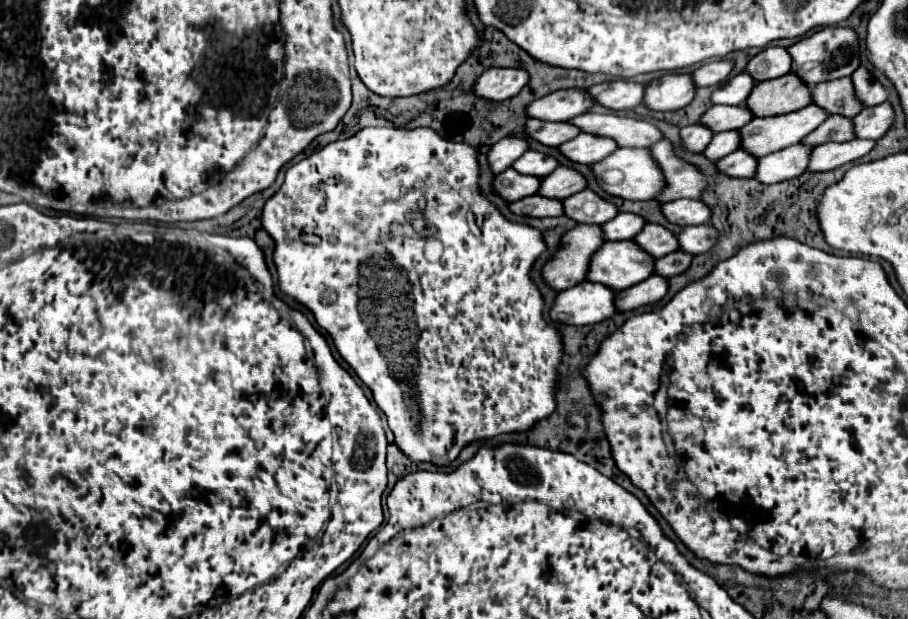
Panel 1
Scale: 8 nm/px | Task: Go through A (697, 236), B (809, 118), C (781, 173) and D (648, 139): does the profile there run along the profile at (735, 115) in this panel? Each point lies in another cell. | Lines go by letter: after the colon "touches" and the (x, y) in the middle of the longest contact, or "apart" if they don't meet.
A: apart
B: touches (745, 124)
C: apart
D: apart

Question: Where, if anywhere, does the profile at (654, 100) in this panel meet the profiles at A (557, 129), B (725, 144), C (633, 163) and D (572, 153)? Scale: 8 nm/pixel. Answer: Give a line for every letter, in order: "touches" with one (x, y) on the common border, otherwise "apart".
A: apart
B: apart
C: apart
D: apart

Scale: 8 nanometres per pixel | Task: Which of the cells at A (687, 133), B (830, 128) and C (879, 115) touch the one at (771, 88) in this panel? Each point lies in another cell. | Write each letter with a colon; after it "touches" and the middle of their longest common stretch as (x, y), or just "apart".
A: apart
B: apart
C: apart

